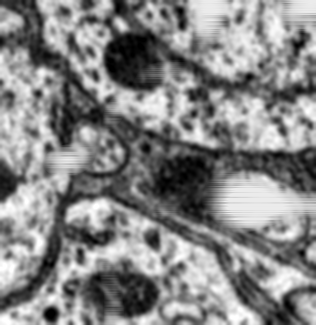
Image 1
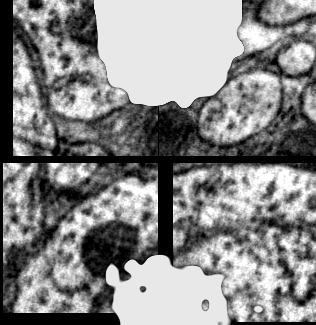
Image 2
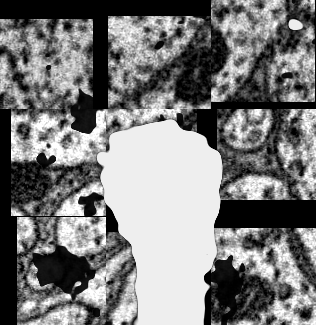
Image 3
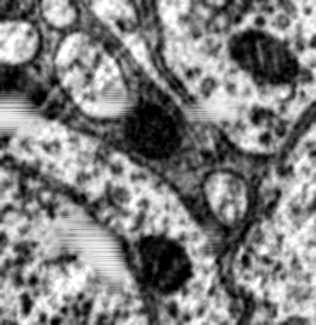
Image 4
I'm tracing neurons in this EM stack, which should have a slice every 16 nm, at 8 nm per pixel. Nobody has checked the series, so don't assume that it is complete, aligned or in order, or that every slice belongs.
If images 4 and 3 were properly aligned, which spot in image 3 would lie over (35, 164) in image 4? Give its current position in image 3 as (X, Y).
(61, 118)

